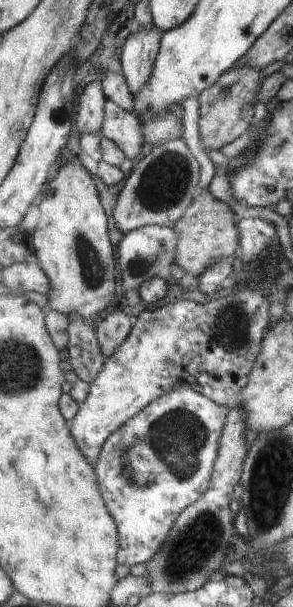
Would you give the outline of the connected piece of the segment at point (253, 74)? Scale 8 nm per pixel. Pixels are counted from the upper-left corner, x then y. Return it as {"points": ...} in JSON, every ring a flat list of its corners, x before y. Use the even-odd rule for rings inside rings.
{"points":[[237,66,226,73,217,85,201,94,202,140,211,155,250,130,260,103,258,96,266,78,266,72,260,68]]}

